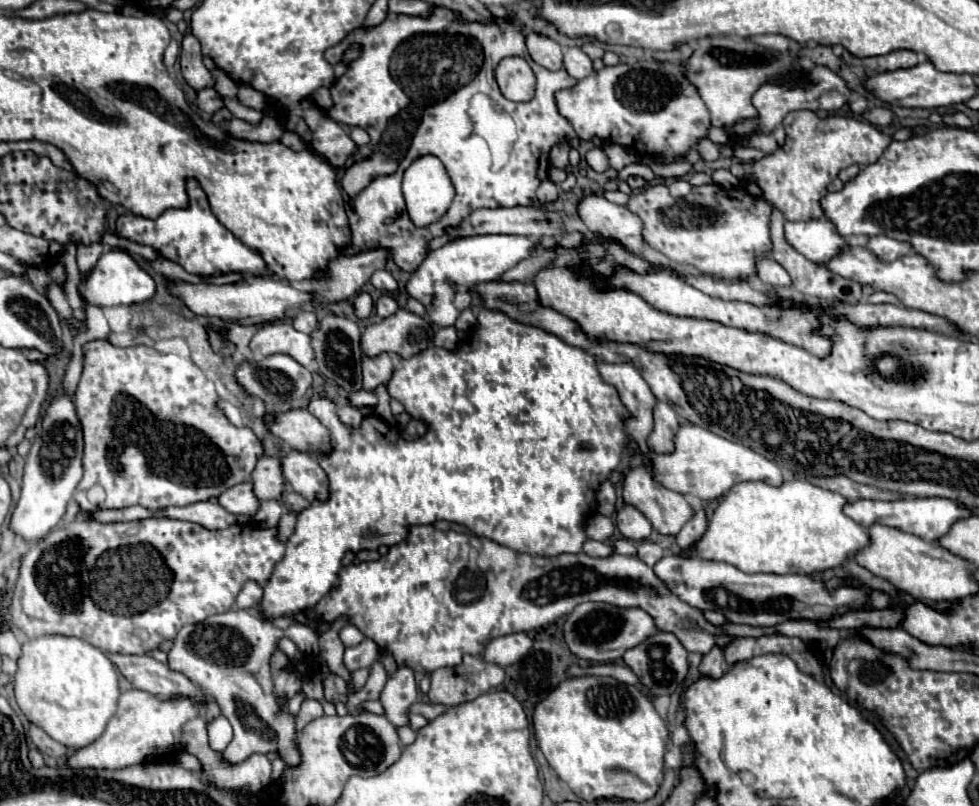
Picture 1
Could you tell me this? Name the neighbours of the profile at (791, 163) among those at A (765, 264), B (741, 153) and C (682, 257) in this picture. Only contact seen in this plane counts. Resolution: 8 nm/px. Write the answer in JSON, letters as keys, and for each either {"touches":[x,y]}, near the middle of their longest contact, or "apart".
{"A":"apart","B":{"touches":[747,163]},"C":{"touches":[766,199]}}

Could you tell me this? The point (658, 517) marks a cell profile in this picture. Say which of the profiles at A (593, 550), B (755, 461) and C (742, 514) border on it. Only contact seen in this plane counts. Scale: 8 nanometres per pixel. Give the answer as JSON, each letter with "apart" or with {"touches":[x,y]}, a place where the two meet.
{"A":"apart","B":{"touches":[662,483]},"C":"apart"}

